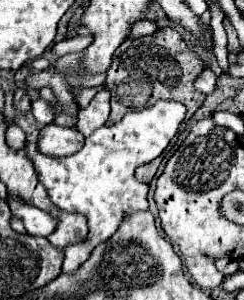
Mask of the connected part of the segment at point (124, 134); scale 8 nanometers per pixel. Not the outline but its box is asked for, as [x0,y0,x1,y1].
[26,100,186,274]

